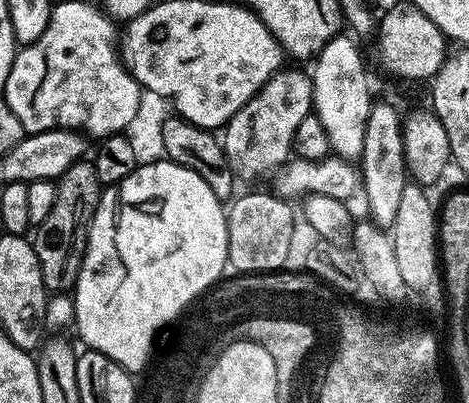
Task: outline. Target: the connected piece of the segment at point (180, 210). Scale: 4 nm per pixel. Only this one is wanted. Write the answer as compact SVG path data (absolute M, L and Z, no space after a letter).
M166 158L156 160L154 164L138 164L134 172L127 174L127 178L123 178L115 186L106 187L101 193L101 200L98 202L97 208L91 213L90 220L93 221L89 224L89 237L85 240L85 257L82 258L81 269L77 272L77 293L73 292L71 296L73 320L75 325L77 324L78 334L81 335L82 345L86 349L103 352L119 366L128 368L129 365L138 365L142 360L144 347L152 331L159 326L170 325L174 317L173 312L184 313L187 304L191 303L190 305L192 305L225 276L223 274L229 264L227 212L223 207L223 201L213 193L211 186L207 186L207 182L203 182L203 178L199 178L199 174L195 174L195 170L184 168L182 164Z

